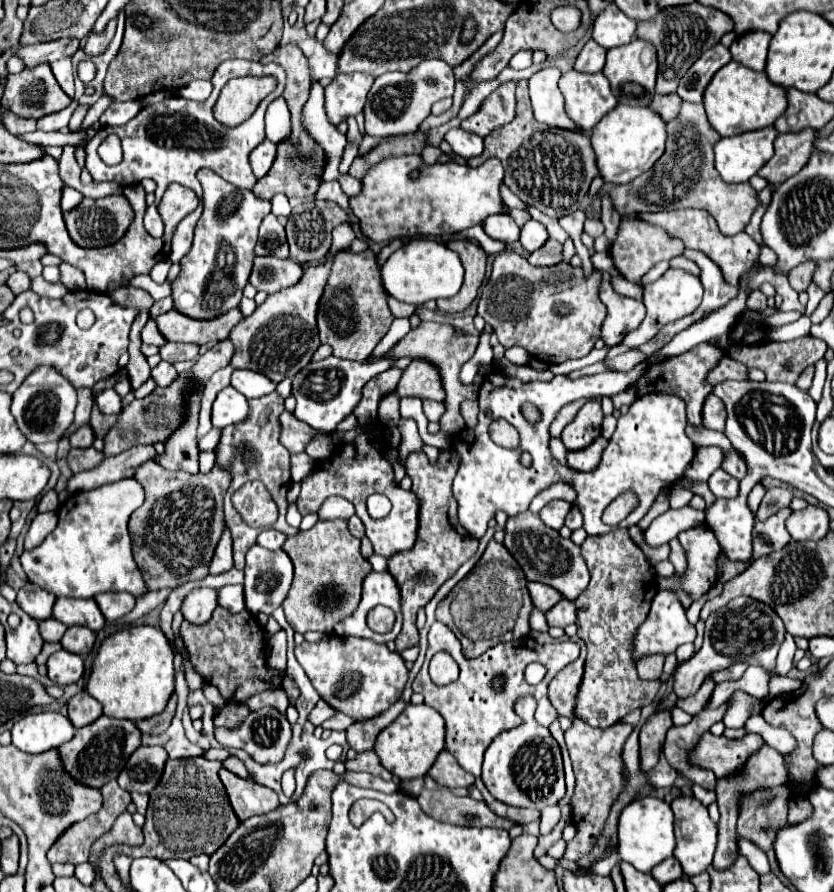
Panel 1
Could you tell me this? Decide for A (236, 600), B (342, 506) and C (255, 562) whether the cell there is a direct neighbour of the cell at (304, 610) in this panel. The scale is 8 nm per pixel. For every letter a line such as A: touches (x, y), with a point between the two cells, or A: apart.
A: apart
B: touches (334, 519)
C: touches (292, 574)

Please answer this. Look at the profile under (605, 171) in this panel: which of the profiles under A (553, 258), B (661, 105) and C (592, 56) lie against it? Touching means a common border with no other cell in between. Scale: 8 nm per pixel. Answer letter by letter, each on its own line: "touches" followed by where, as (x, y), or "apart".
A: apart
B: touches (657, 113)
C: apart

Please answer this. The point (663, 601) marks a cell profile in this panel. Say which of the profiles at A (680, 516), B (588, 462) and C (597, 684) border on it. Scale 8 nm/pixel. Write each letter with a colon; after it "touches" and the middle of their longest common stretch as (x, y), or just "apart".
A: apart
B: apart
C: touches (639, 625)

